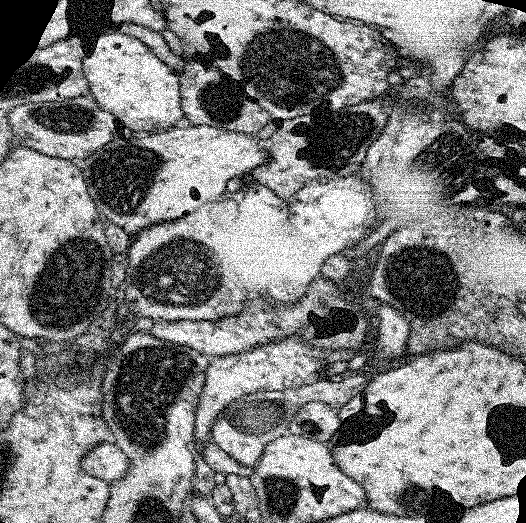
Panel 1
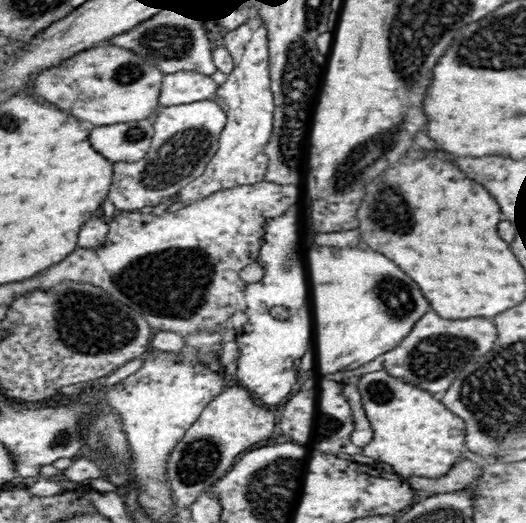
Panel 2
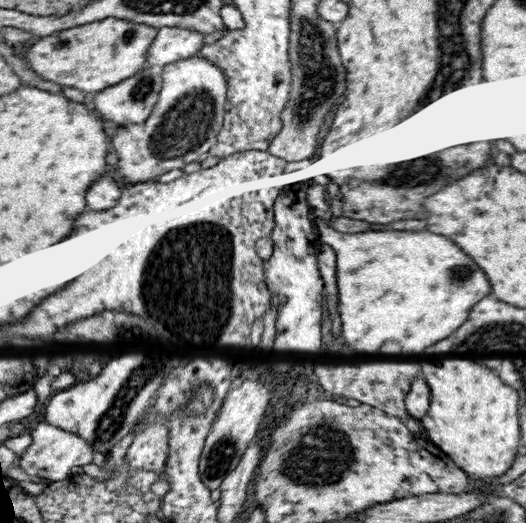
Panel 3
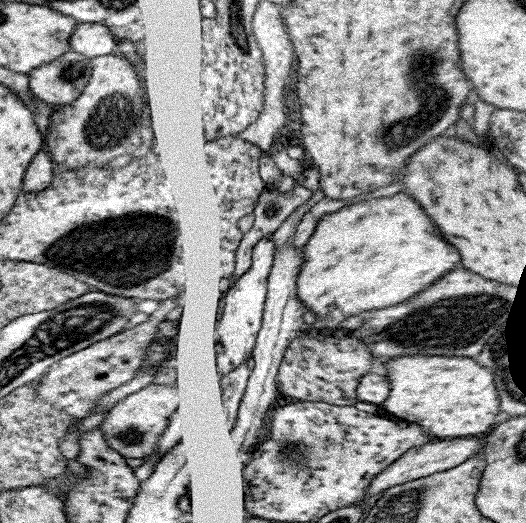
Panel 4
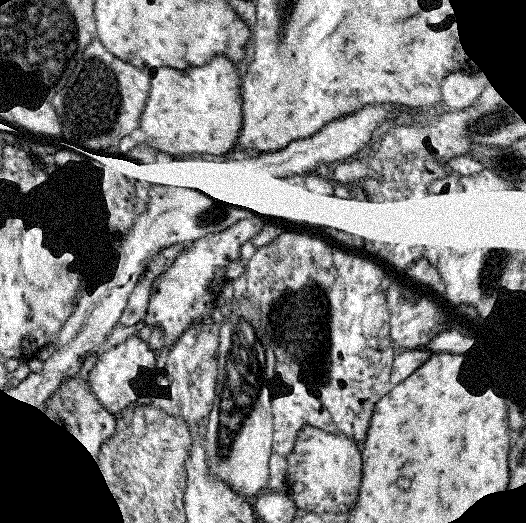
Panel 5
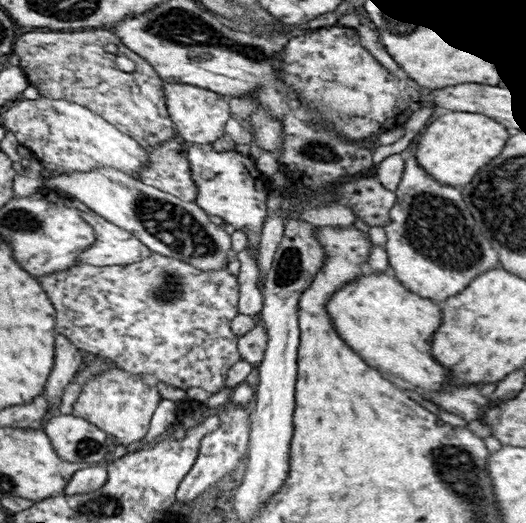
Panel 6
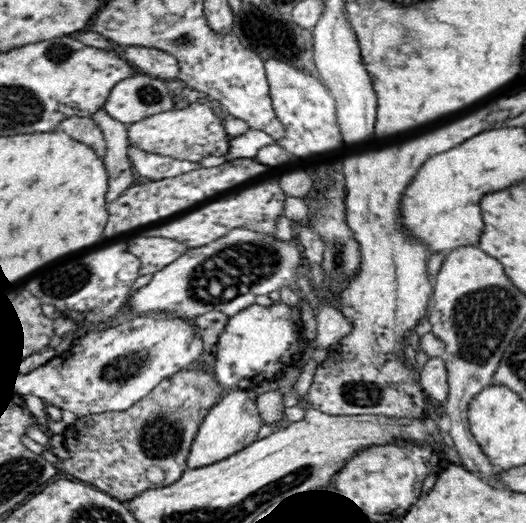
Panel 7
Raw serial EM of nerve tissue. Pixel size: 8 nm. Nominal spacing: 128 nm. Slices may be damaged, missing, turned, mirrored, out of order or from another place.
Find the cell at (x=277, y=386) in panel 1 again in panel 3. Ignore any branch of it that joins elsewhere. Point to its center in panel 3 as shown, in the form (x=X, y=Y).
(x=258, y=72)

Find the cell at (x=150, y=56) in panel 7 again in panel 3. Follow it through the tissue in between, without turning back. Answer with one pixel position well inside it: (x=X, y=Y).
(x=169, y=45)

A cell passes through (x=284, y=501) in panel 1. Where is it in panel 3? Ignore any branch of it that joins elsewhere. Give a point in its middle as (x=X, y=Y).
(x=95, y=57)

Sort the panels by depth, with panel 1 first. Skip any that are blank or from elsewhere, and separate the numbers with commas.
1, 2, 3, 4, 5, 6, 7

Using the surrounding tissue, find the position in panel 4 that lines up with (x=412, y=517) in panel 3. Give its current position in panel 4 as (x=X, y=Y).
(x=381, y=487)

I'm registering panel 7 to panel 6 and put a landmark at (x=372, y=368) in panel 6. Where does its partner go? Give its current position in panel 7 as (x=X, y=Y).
(x=422, y=165)

